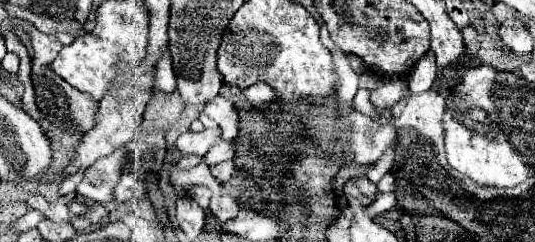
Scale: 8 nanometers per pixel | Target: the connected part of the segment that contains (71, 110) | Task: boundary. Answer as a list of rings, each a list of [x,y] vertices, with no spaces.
[[[24,19],[24,25],[26,29],[30,29],[30,35],[32,37],[32,47],[34,47],[34,55],[32,55],[32,85],[34,85],[34,91],[36,91],[36,105],[42,113],[46,113],[54,125],[58,125],[60,129],[64,131],[70,131],[70,133],[86,133],[94,123],[96,123],[96,109],[98,109],[98,103],[88,95],[88,93],[80,93],[76,87],[68,85],[62,77],[58,77],[50,63],[56,59],[56,55],[60,53],[62,45],[40,31],[40,37],[36,35],[36,27]]]

